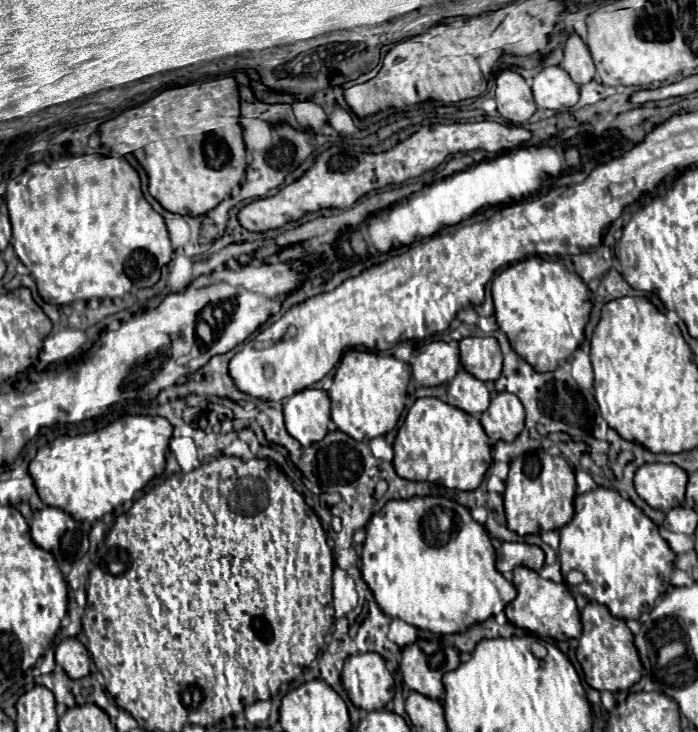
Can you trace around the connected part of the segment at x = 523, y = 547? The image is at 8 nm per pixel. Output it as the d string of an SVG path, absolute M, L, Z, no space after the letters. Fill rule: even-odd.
M502 543L498 551L496 569L500 573L506 573L518 565L540 571L544 565L544 551L538 545L528 545L528 543Z

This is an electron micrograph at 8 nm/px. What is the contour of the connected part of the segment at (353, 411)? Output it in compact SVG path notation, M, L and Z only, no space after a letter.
M348 351L336 369L330 388L331 418L340 431L356 441L368 441L386 435L396 427L404 411L406 389L410 383L408 363L392 355L372 351Z

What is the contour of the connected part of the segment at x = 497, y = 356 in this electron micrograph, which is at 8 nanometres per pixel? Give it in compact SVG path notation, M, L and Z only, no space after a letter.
M464 337L460 341L460 361L480 381L496 381L502 371L502 353L494 337Z

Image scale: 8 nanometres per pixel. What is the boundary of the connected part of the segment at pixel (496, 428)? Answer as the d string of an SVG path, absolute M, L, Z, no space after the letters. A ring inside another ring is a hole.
M498 393L482 413L480 423L490 441L514 441L524 429L524 407L512 393Z

